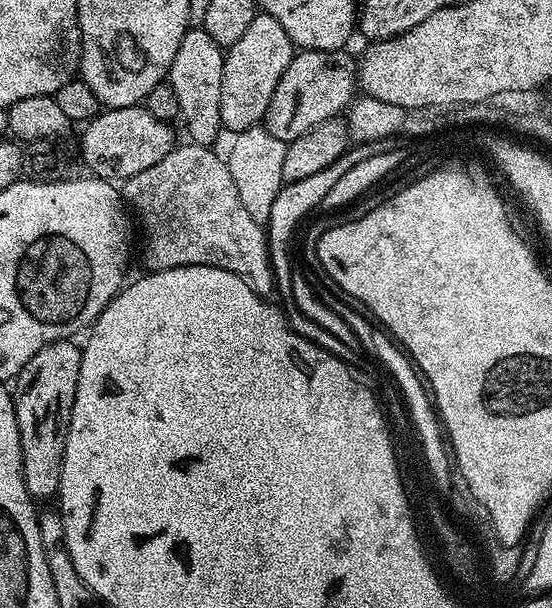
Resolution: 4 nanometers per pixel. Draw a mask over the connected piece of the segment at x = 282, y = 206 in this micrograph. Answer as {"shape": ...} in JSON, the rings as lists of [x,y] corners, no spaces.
{"shape":[[[386,137],[380,141],[373,143],[365,143],[364,145],[355,145],[348,148],[347,152],[341,155],[341,159],[337,159],[335,163],[329,163],[329,167],[325,167],[322,171],[316,171],[314,175],[309,175],[305,179],[297,179],[296,181],[286,182],[282,186],[279,194],[275,198],[272,207],[272,213],[269,215],[265,224],[265,232],[267,234],[267,243],[269,246],[269,260],[271,263],[271,271],[275,275],[275,283],[278,292],[283,295],[290,294],[291,291],[291,274],[293,266],[287,258],[287,248],[291,245],[291,236],[295,233],[295,228],[303,221],[306,213],[311,213],[320,208],[322,199],[337,184],[337,179],[341,175],[345,175],[347,171],[351,171],[357,163],[364,162],[365,159],[372,158],[373,155],[380,155],[385,151],[392,151],[397,145],[395,137]]]}

